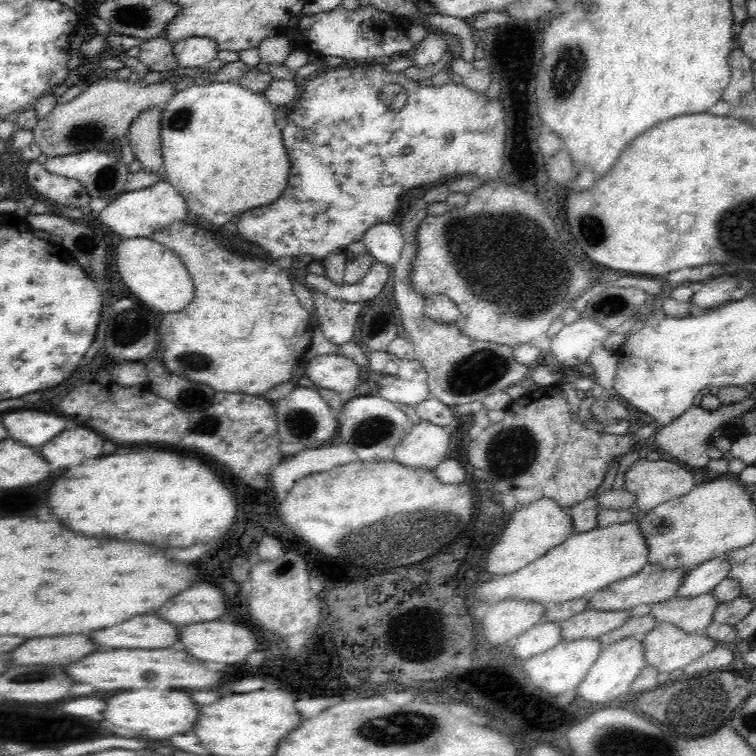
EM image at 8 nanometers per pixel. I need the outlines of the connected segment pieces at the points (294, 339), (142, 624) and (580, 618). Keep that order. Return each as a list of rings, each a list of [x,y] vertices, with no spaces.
[[[190,220],[185,222],[177,221],[170,224],[165,228],[156,230],[156,234],[152,234],[152,240],[160,242],[160,244],[166,244],[168,248],[171,248],[176,256],[184,263],[184,266],[188,268],[192,280],[194,280],[194,286],[196,286],[196,298],[192,304],[186,306],[186,310],[182,309],[180,312],[164,313],[162,318],[162,324],[158,328],[158,334],[160,334],[159,341],[164,344],[164,352],[162,352],[162,362],[165,367],[172,373],[178,376],[183,376],[188,380],[194,382],[201,382],[211,386],[216,392],[243,392],[244,394],[263,395],[267,390],[270,390],[277,384],[282,384],[288,381],[291,377],[292,368],[296,364],[303,362],[302,352],[309,349],[312,344],[312,329],[310,325],[309,313],[300,305],[298,298],[292,292],[292,282],[290,282],[290,276],[288,276],[288,270],[292,266],[292,258],[280,258],[278,262],[266,262],[266,260],[258,260],[258,258],[244,258],[244,256],[238,256],[230,250],[226,250],[220,242],[220,238],[216,238],[216,234],[212,234],[210,230],[204,230],[202,225],[195,224]]]
[[[134,616],[132,620],[92,632],[92,642],[102,650],[168,648],[178,640],[178,630],[158,616]]]
[[[588,607],[561,622],[561,640],[599,639],[620,628],[630,618],[628,611],[600,612]]]

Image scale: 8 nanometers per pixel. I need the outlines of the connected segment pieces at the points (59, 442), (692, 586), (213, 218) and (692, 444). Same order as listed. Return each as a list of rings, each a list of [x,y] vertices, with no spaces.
[[[74,428],[60,432],[48,444],[44,444],[40,448],[40,454],[54,472],[58,468],[68,468],[74,466],[76,462],[84,462],[86,458],[100,456],[102,444],[104,438],[98,432],[86,428]]]
[[[725,555],[712,558],[708,562],[702,562],[702,564],[688,571],[680,583],[677,596],[694,598],[694,596],[712,592],[713,588],[727,577],[730,567]]]
[[[208,82],[192,85],[174,94],[163,108],[161,147],[163,168],[172,184],[186,201],[189,212],[209,226],[224,225],[244,210],[272,204],[288,184],[290,162],[276,128],[275,108],[266,97],[244,88],[238,82]]]
[[[752,394],[744,398],[742,402],[736,402],[736,404],[720,404],[720,408],[716,408],[716,410],[704,410],[700,405],[691,406],[684,414],[672,420],[670,424],[659,427],[656,434],[652,437],[652,442],[660,452],[669,452],[672,458],[680,460],[684,466],[706,467],[711,459],[706,453],[708,438],[711,434],[717,428],[721,428],[726,424],[728,420],[742,416],[744,412],[754,408],[754,406],[755,401]]]

